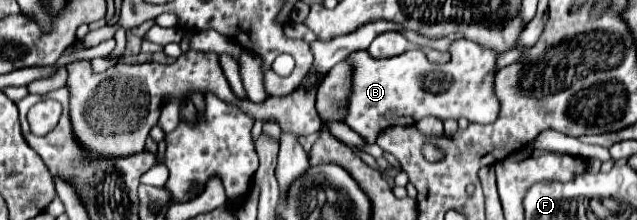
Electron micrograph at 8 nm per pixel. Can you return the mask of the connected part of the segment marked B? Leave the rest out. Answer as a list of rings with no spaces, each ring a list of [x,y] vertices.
[[[471,40],[453,42],[451,62],[447,64],[431,64],[421,48],[387,60],[375,60],[367,50],[357,50],[347,56],[353,68],[353,84],[343,122],[369,144],[385,128],[411,126],[425,116],[437,116],[441,120],[467,118],[469,122],[489,124],[499,114],[499,102],[493,94],[495,60],[495,50],[487,50]]]

